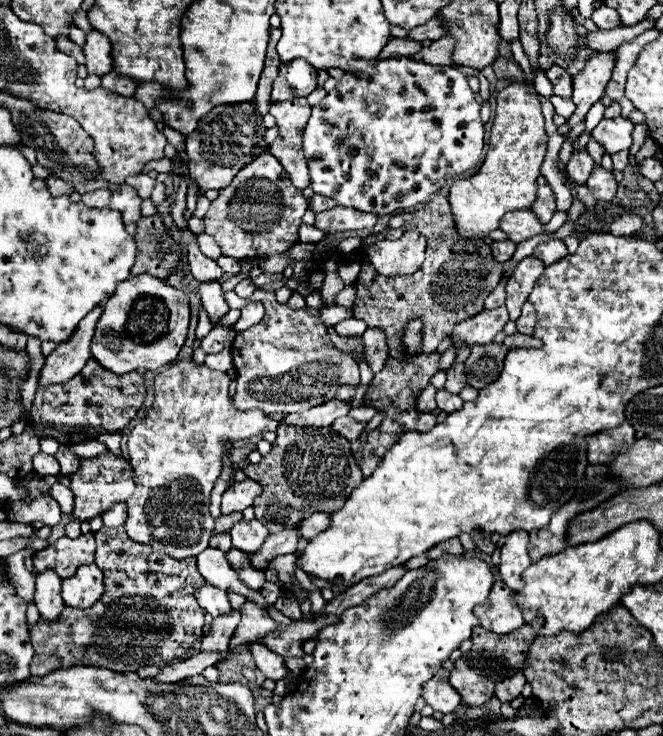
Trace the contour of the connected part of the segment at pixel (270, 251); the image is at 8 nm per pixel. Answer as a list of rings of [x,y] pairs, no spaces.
[[[264,153],[244,167],[228,187],[220,189],[218,199],[210,203],[210,209],[204,215],[204,231],[214,237],[222,255],[240,261],[282,255],[298,243],[298,227],[306,209],[308,201],[302,191],[292,185],[280,161],[274,159],[274,155]]]

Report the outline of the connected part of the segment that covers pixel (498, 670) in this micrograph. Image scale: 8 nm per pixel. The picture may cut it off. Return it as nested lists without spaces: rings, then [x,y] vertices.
[[[526,623],[524,627],[506,633],[506,635],[496,635],[492,631],[486,631],[484,627],[474,627],[472,631],[472,649],[468,655],[462,655],[456,663],[454,669],[450,671],[450,685],[460,693],[462,701],[468,705],[484,705],[490,701],[494,695],[494,687],[512,677],[516,671],[520,671],[528,659],[530,645],[538,637],[538,627],[534,623]]]

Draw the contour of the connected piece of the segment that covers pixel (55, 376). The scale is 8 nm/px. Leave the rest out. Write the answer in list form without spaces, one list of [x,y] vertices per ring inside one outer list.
[[[102,303],[86,315],[86,321],[78,323],[68,341],[56,345],[56,349],[46,357],[46,363],[40,369],[40,385],[64,383],[84,369],[86,361],[90,359],[90,343],[100,315]]]

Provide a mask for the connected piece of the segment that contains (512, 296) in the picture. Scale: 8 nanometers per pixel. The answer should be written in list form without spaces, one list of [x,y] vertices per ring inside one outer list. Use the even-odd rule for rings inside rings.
[[[524,257],[516,271],[508,277],[506,283],[506,307],[510,313],[510,319],[518,319],[520,317],[520,307],[522,303],[528,299],[532,287],[536,285],[536,281],[540,279],[540,275],[544,273],[544,265],[536,259],[536,257]]]

